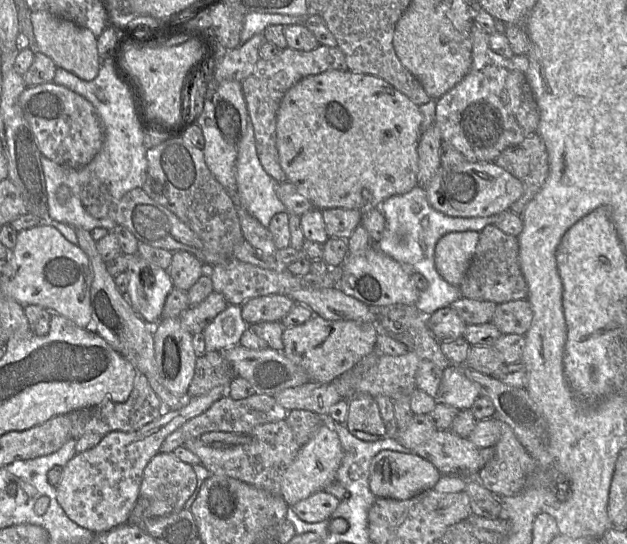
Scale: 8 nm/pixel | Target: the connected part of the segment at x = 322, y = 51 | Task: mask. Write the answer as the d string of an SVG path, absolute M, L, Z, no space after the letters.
M319 45L312 51L299 51L287 47L273 59L259 59L253 73L241 82L248 114L254 128L259 161L265 172L278 183L287 182L276 147L276 117L280 102L285 93L300 80L330 70L349 71L345 55L338 46Z

